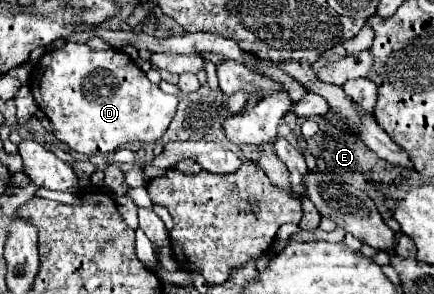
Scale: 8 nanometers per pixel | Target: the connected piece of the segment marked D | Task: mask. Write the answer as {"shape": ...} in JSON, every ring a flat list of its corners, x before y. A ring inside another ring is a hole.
{"shape":[[67,41,65,47,47,51,35,65,29,87,39,109,53,123,55,137,85,155,111,153,131,143,155,143,177,111,177,97,153,85,127,53,97,51,85,43]]}

